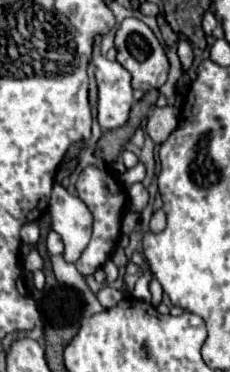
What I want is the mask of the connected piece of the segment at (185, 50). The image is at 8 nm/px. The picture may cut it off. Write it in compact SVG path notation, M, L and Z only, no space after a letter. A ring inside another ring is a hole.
M182 40L182 42L178 44L178 56L180 56L180 62L182 62L184 68L190 68L190 66L192 66L194 54L192 54L192 46L190 46L186 40Z

